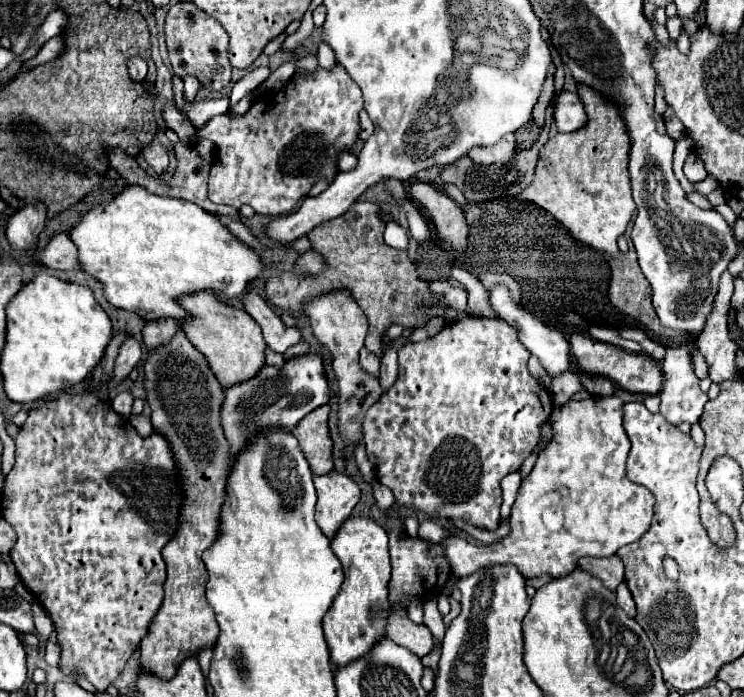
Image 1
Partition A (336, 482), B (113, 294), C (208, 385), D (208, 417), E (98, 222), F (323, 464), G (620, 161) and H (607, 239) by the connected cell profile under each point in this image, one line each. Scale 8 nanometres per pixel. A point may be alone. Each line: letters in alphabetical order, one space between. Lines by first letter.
A
B E
C D
F
G H

